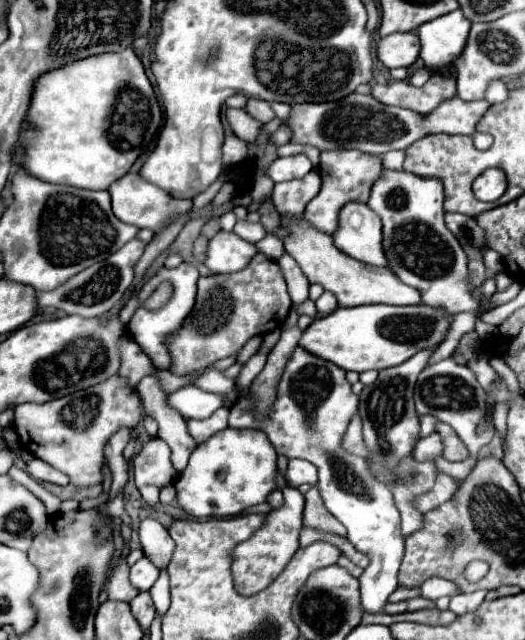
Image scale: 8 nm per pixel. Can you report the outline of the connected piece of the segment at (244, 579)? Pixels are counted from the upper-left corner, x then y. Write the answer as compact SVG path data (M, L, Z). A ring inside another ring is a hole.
M285 486L283 496L285 496L283 506L279 506L267 514L265 526L261 526L261 530L257 530L257 534L253 534L253 538L249 538L247 542L241 542L235 548L231 572L233 572L235 588L243 596L251 596L251 594L263 590L265 586L269 586L269 582L273 582L273 578L277 578L277 574L281 574L281 570L287 566L289 558L299 548L299 530L303 526L303 494L297 488Z

